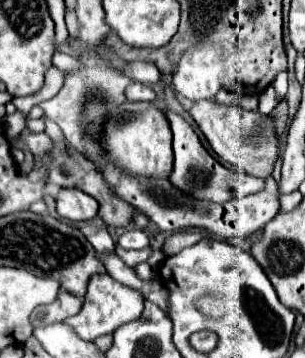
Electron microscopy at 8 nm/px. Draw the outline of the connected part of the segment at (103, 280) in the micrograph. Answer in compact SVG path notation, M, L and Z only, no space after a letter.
M94 275L88 283L82 311L78 315L66 319L64 323L68 323L80 339L94 341L100 335L114 333L122 323L138 319L142 315L142 311L144 311L144 295L140 291L134 291L132 287L124 287L110 275Z

